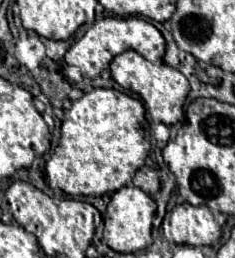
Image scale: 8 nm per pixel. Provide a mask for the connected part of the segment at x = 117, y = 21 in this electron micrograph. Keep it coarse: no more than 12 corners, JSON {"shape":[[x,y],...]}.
{"shape":[[105,17],[69,47],[65,61],[93,79],[133,49],[151,63],[165,39],[141,17]]}

